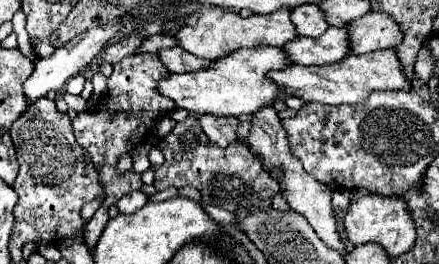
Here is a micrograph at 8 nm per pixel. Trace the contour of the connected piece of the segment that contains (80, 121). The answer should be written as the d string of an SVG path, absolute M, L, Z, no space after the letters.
M154 52L128 56L114 66L114 72L108 78L108 92L98 100L96 110L84 110L72 120L76 142L90 152L92 164L100 174L100 184L106 194L104 204L108 208L114 206L124 194L140 190L144 186L140 174L136 174L134 170L120 174L118 162L124 154L132 156L136 142L148 140L158 120L176 110L176 106L172 106L172 102L168 102L168 98L164 98L156 90L160 78L168 78L168 74L170 72L164 70L164 64L160 64Z

